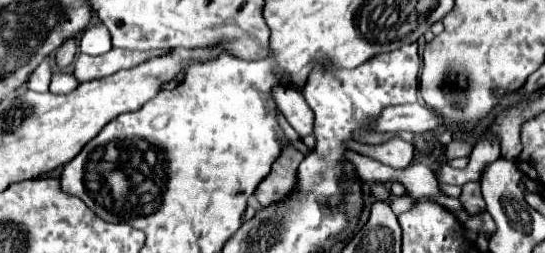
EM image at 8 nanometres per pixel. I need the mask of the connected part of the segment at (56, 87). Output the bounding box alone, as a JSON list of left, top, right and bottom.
[49,73,79,93]

